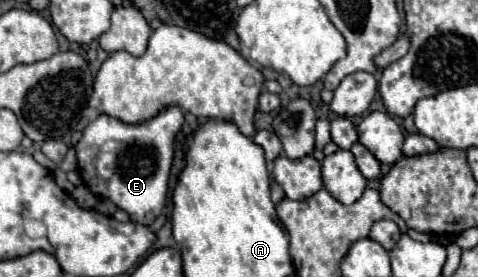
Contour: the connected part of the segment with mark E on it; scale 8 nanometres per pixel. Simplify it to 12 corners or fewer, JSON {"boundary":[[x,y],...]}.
{"boundary":[[178,106],[92,120],[76,144],[92,194],[132,222],[166,204]]}

